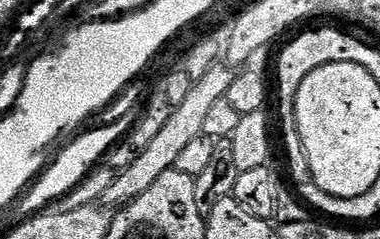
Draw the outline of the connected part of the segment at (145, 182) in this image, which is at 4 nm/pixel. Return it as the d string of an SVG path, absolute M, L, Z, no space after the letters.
M216 64L205 76L192 81L189 96L182 101L179 107L172 109L169 121L161 127L160 134L149 144L149 148L145 148L145 152L141 152L141 156L137 156L137 160L133 160L133 164L129 164L129 168L116 173L113 184L109 184L108 190L103 193L101 202L104 207L122 208L126 206L137 196L141 196L141 192L149 192L149 188L153 188L153 184L157 184L157 179L165 176L165 172L174 170L183 149L192 140L197 140L197 136L203 134L205 119L213 108L213 104L217 104L217 100L226 97L230 85L233 84L236 73L229 72L226 68L228 69L226 65Z

